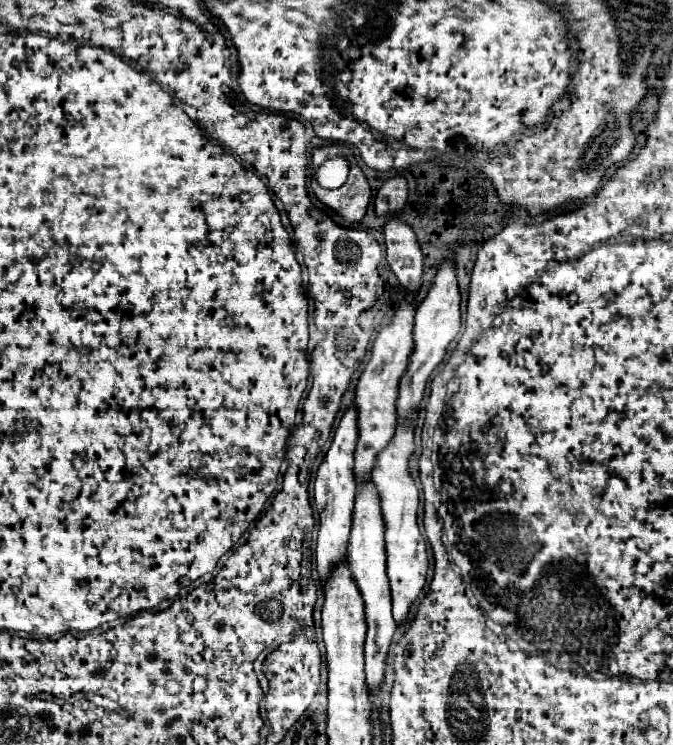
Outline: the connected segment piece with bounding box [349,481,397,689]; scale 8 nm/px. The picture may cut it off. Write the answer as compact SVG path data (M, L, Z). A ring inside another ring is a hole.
M373 483L357 485L355 495L355 509L353 509L353 525L349 537L349 569L353 579L359 585L359 591L365 601L365 615L367 615L367 641L365 641L365 675L369 689L377 689L383 681L387 649L391 645L391 637L395 633L395 621L391 615L391 593L389 581L385 573L385 521L381 515L381 499L377 497L377 487Z

